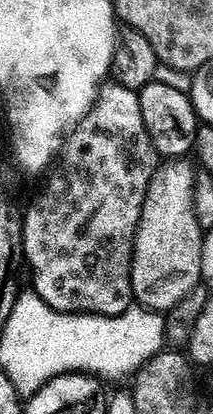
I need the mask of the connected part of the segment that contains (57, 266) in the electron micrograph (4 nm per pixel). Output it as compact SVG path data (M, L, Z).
M118 84L104 85L100 89L98 98L95 99L95 107L70 131L70 134L61 148L63 156L59 163L54 163L53 169L50 171L52 174L43 191L40 192L31 207L30 205L26 207L23 215L22 257L25 259L26 265L27 262L31 265L31 274L35 277L34 293L38 294L40 300L52 306L54 310L58 310L61 314L98 314L101 318L118 318L133 305L135 293L131 287L131 259L135 256L135 236L139 234L139 222L143 218L143 205L149 192L149 184L157 169L157 155L149 140L149 132L145 132L145 120L141 120L138 93Z

